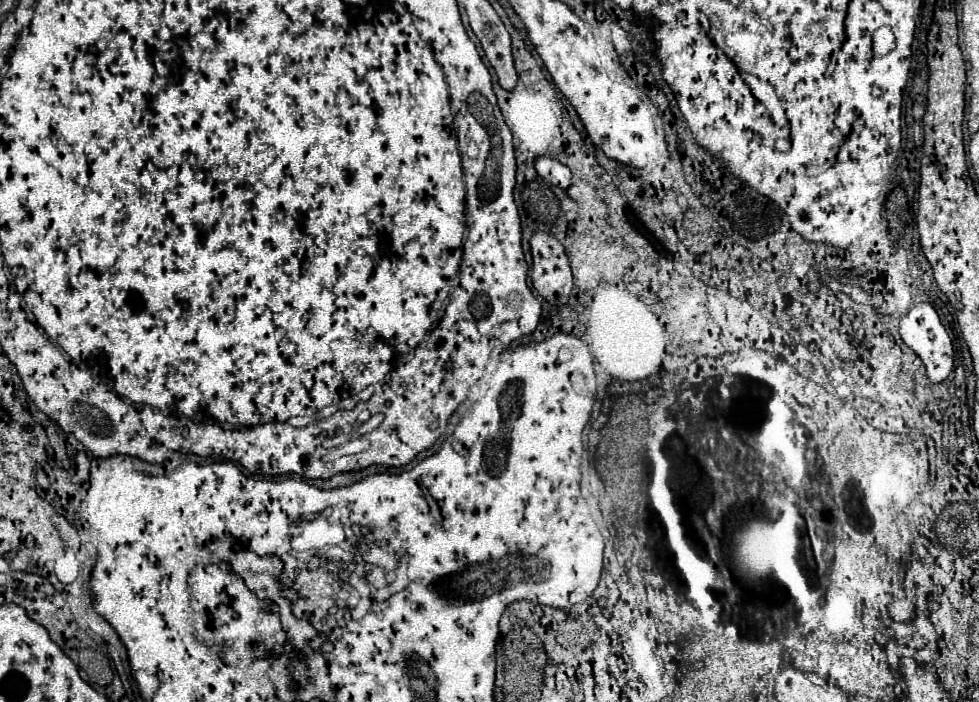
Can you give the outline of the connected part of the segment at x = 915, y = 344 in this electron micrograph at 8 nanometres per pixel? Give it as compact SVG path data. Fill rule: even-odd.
M918 303L914 305L902 319L900 319L900 337L902 341L924 361L928 379L938 383L944 381L952 369L954 369L954 349L952 349L952 339L942 325L936 309L930 303Z

